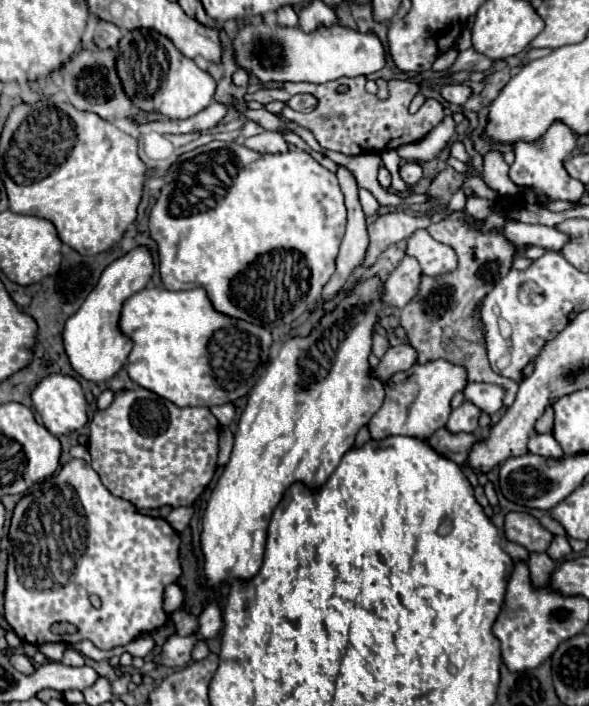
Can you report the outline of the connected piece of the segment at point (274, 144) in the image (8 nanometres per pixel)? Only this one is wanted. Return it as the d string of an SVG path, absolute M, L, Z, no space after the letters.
M263 132L263 134L257 134L257 136L251 136L243 142L247 148L255 150L255 152L271 152L271 154L277 154L277 152L287 152L289 150L289 144L285 142L283 134L279 132Z

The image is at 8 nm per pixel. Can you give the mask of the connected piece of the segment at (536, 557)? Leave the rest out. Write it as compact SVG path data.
M529 552L529 574L531 574L531 584L535 588L543 588L545 582L549 580L551 570L555 568L555 562L547 556L547 554L539 554L539 552Z

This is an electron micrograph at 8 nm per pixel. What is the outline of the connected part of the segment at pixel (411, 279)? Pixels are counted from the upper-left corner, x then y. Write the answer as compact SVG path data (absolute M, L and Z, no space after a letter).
M405 256L385 280L381 302L391 308L403 308L415 294L421 278L421 266L415 258Z

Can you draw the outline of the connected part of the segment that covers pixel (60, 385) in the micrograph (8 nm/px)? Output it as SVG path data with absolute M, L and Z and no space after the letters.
M47 376L35 386L31 400L43 420L43 426L53 436L69 434L87 424L85 396L81 384L71 376Z

